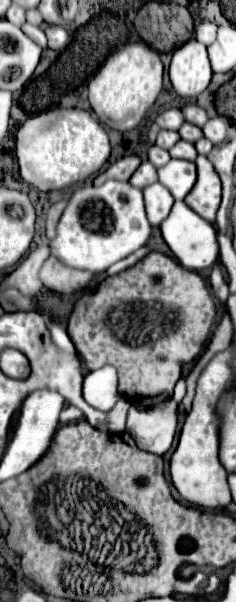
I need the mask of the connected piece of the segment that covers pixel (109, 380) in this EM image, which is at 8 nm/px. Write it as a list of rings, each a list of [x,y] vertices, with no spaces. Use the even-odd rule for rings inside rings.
[[[103,366],[85,376],[83,382],[83,398],[97,410],[111,410],[119,400],[117,392],[117,372],[113,366]]]

